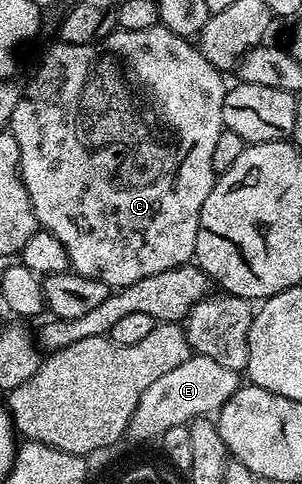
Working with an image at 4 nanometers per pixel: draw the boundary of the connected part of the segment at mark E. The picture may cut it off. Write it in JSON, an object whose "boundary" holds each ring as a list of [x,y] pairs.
{"boundary":[[[192,354],[188,360],[181,362],[181,366],[157,378],[157,382],[141,394],[141,402],[137,402],[137,410],[133,410],[129,436],[135,440],[151,440],[154,436],[155,439],[161,438],[165,430],[173,426],[190,425],[192,420],[210,417],[218,413],[229,398],[233,398],[240,386],[240,373],[229,370],[229,366],[221,366],[221,362],[213,362],[213,358]]]}

